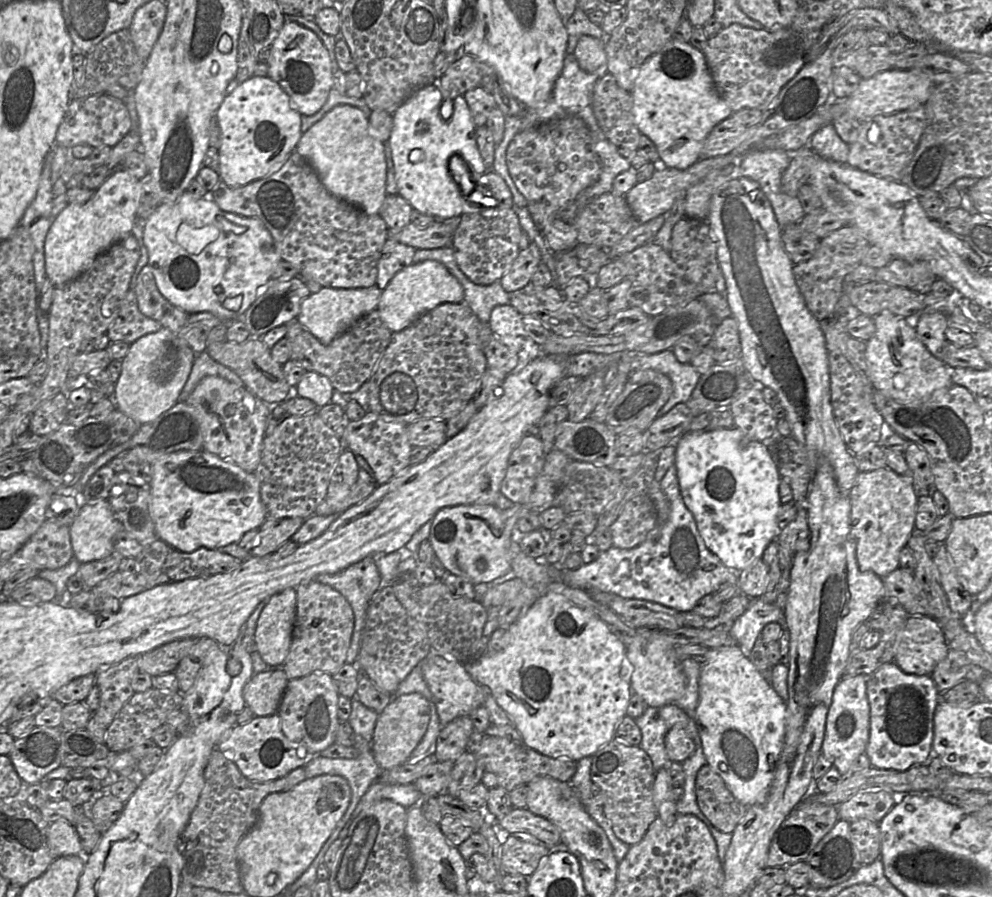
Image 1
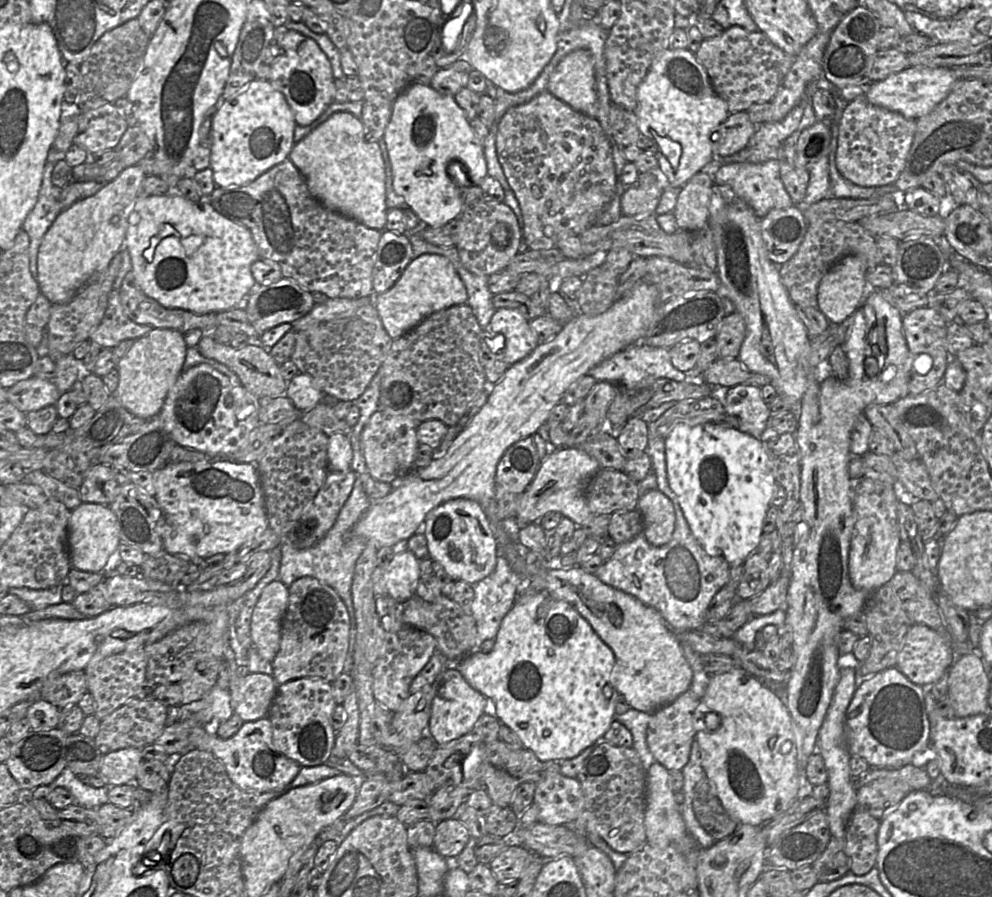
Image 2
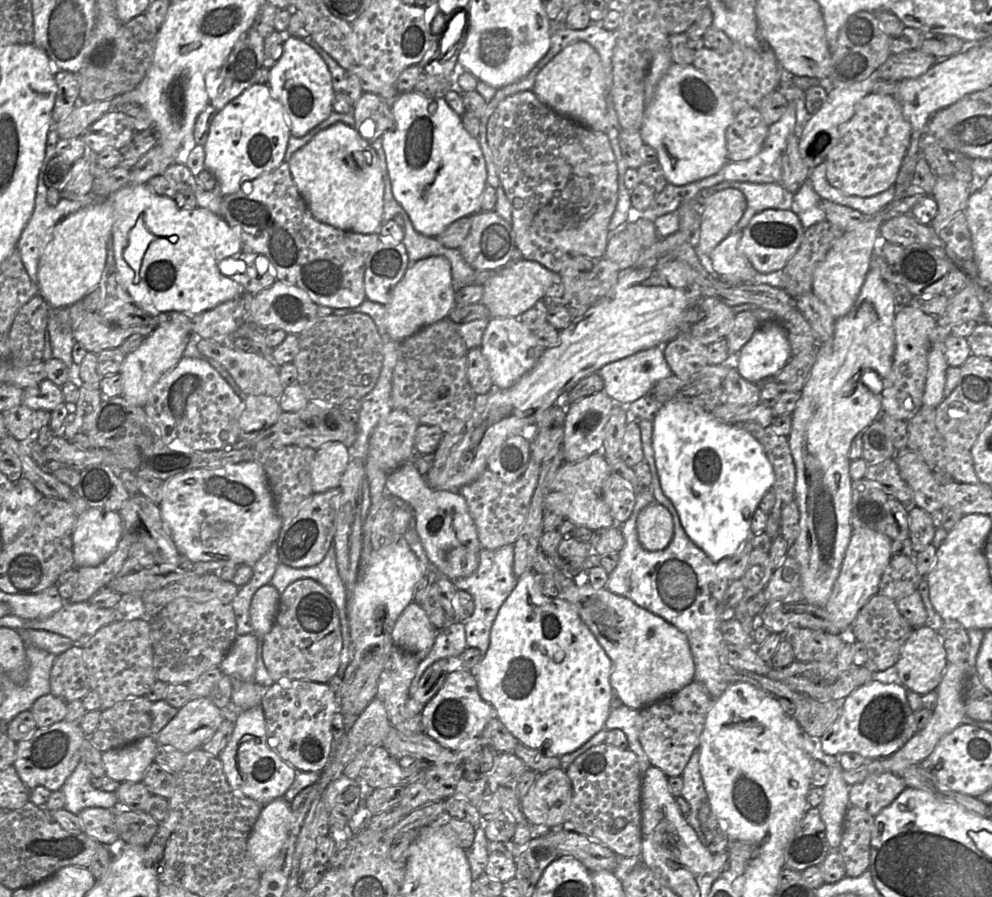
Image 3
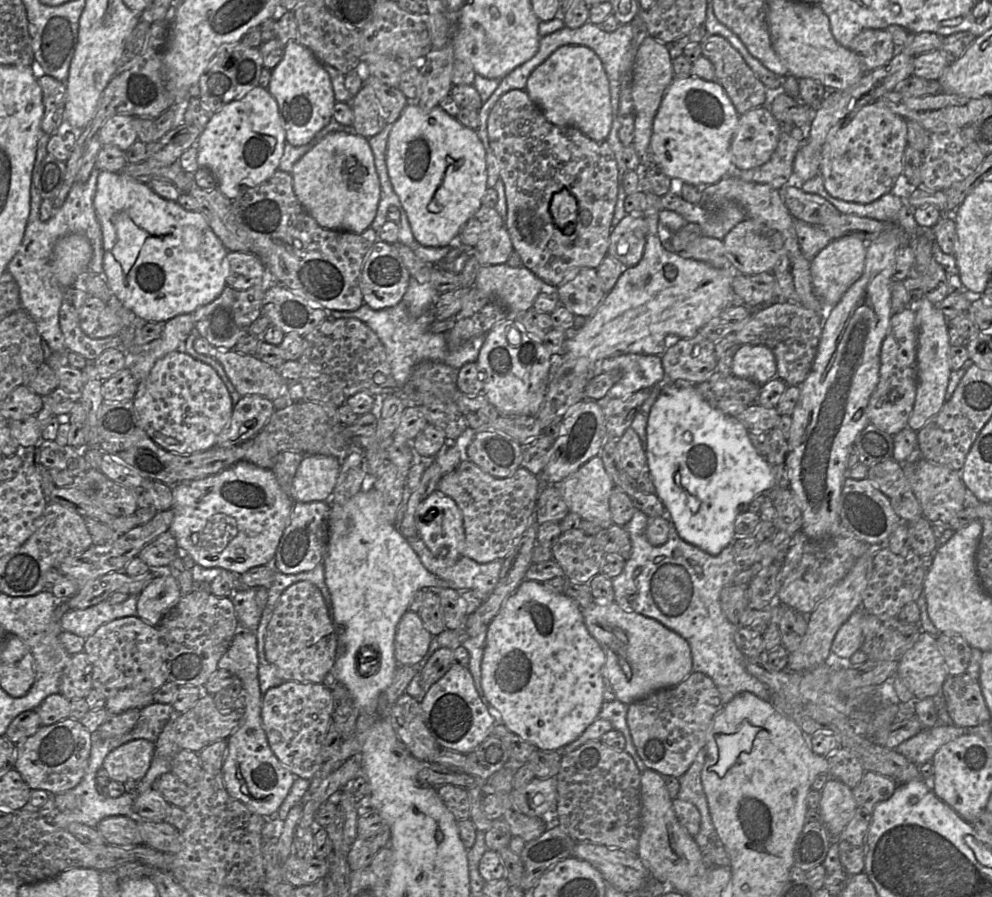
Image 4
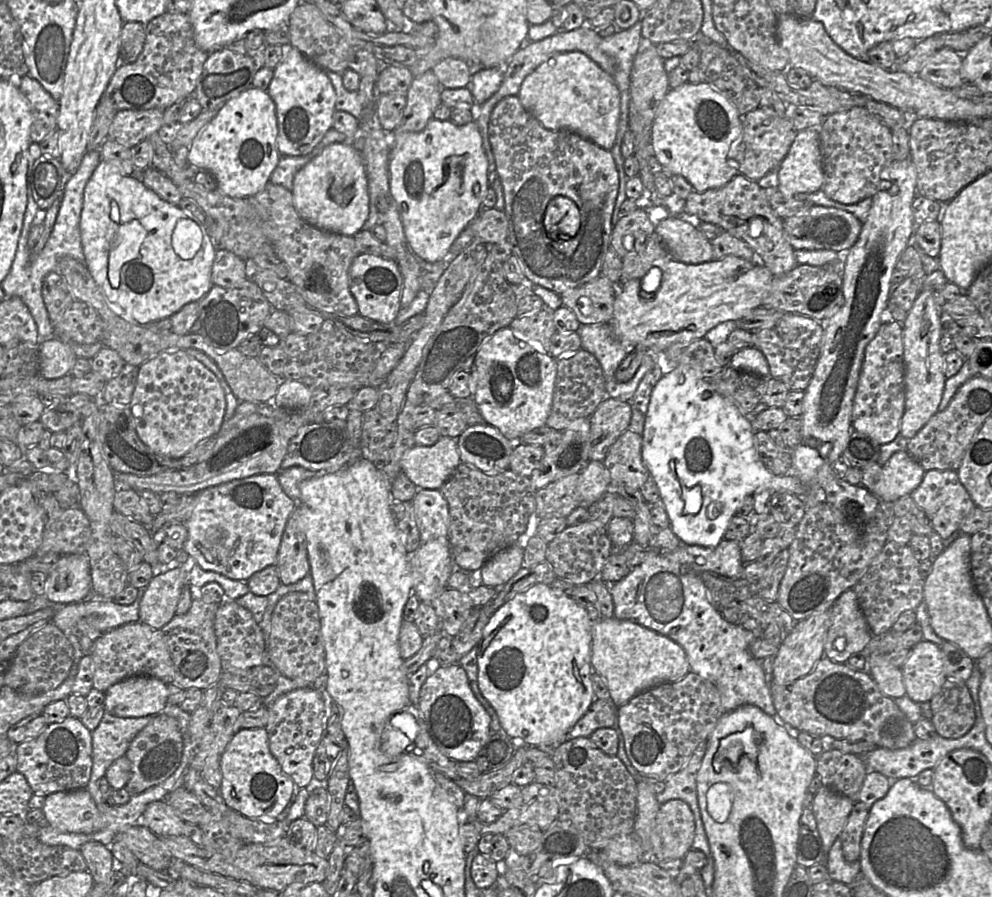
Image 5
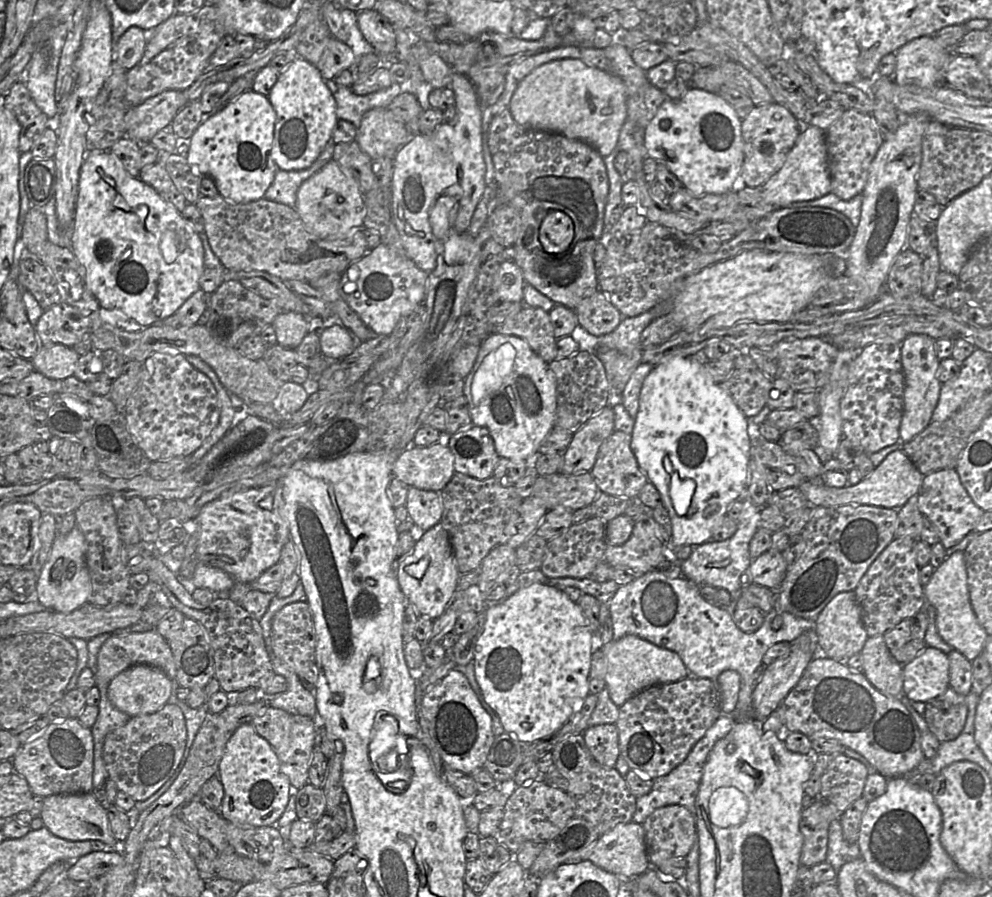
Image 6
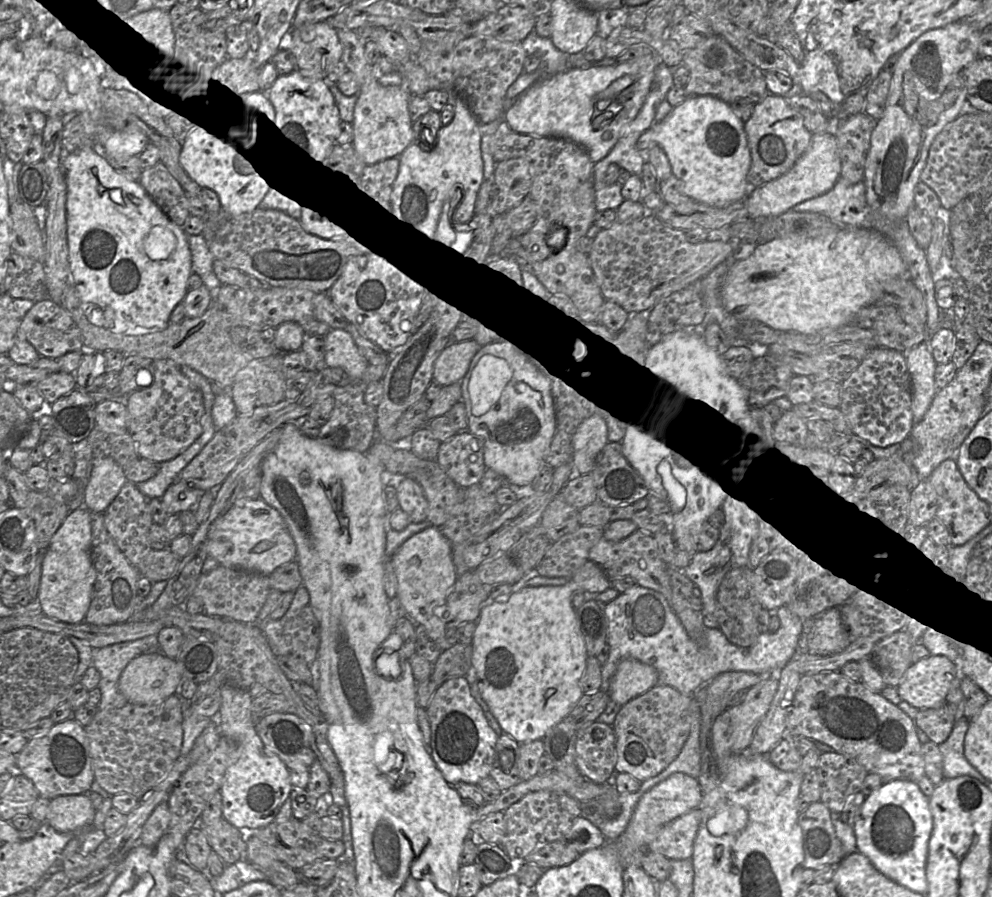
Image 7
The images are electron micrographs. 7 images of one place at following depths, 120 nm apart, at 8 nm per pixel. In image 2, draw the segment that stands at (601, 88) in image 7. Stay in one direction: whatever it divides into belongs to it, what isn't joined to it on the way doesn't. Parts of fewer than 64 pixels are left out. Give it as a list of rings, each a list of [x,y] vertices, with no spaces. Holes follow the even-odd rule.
[[[578,49],[566,55],[550,74],[547,91],[574,110],[596,118],[596,78],[590,53]]]

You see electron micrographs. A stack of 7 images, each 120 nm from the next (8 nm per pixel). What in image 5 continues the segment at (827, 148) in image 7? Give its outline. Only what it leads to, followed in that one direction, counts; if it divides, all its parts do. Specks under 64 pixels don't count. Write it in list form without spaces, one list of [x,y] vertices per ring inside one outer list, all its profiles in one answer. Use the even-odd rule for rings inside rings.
[[[819,127],[796,133],[787,155],[775,173],[777,187],[784,195],[794,196],[822,189],[824,171]]]

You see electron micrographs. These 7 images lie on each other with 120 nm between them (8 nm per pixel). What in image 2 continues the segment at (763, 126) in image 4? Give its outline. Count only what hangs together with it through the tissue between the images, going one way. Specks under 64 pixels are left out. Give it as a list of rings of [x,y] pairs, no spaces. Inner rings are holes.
[[[747,111],[730,113],[713,134],[714,158],[733,156],[745,149],[757,130]]]

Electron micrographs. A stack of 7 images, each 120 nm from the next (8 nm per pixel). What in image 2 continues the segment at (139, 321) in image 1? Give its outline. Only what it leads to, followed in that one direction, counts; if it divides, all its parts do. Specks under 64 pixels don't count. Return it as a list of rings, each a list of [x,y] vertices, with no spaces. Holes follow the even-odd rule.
[[[113,288],[108,297],[108,305],[103,320],[89,339],[102,347],[116,347],[121,341],[138,339],[153,328],[151,325],[133,322],[123,309],[120,290]]]

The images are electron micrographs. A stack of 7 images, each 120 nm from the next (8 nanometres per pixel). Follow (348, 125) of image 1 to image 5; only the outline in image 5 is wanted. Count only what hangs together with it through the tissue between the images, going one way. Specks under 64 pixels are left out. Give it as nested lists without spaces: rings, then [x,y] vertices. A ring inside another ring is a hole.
[[[332,143],[294,176],[293,200],[302,219],[329,232],[354,236],[363,229],[369,212],[368,179],[362,154],[351,144]]]

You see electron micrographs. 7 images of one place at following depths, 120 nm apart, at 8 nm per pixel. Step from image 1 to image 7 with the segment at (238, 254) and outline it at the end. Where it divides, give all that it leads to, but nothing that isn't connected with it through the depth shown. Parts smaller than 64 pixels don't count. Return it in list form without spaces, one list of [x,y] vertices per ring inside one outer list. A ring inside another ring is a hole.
[[[94,144],[93,147],[85,147],[66,155],[63,159],[63,167],[67,184],[66,215],[70,271],[87,318],[92,323],[112,332],[131,336],[144,335],[167,328],[170,325],[169,319],[173,310],[179,303],[183,303],[188,293],[187,282],[193,273],[187,234],[182,227],[166,216],[138,181],[126,178],[113,168],[103,154],[103,147],[100,144]]]

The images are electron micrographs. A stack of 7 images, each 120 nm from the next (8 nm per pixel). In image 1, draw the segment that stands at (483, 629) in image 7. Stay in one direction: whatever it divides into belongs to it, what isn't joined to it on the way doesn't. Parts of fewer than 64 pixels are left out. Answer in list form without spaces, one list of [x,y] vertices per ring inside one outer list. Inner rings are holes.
[[[554,593],[538,599],[524,616],[507,628],[496,654],[485,653],[465,666],[474,681],[485,687],[507,712],[526,745],[555,759],[577,762],[592,757],[613,740],[633,694],[633,666],[626,657],[624,643],[595,614]]]

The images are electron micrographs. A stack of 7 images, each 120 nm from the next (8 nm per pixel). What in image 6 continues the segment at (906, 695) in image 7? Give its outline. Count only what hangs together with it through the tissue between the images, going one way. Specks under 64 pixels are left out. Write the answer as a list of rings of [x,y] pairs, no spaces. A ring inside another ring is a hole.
[[[926,646],[911,662],[903,665],[903,694],[912,702],[927,703],[949,687],[949,659],[943,651]]]

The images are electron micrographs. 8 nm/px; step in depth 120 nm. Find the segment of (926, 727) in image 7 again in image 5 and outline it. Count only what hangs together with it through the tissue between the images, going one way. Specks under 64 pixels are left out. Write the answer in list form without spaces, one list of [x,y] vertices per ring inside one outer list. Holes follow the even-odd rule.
[[[946,680],[929,704],[935,732],[943,738],[958,739],[975,723],[974,702],[964,682]]]

